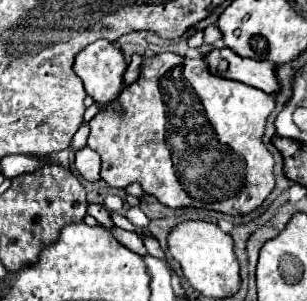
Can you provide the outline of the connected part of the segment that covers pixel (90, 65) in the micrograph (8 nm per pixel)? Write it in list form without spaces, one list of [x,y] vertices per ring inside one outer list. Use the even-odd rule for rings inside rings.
[[[99,39],[99,41],[93,41],[89,43],[85,49],[81,49],[75,57],[75,65],[73,65],[73,71],[81,77],[83,81],[83,87],[87,91],[89,97],[93,97],[93,101],[97,103],[99,111],[107,109],[107,107],[113,107],[115,111],[121,113],[121,105],[119,105],[119,95],[125,87],[123,83],[123,75],[125,75],[125,69],[127,69],[127,63],[125,63],[125,57],[119,49],[117,43],[109,43],[105,39]]]

